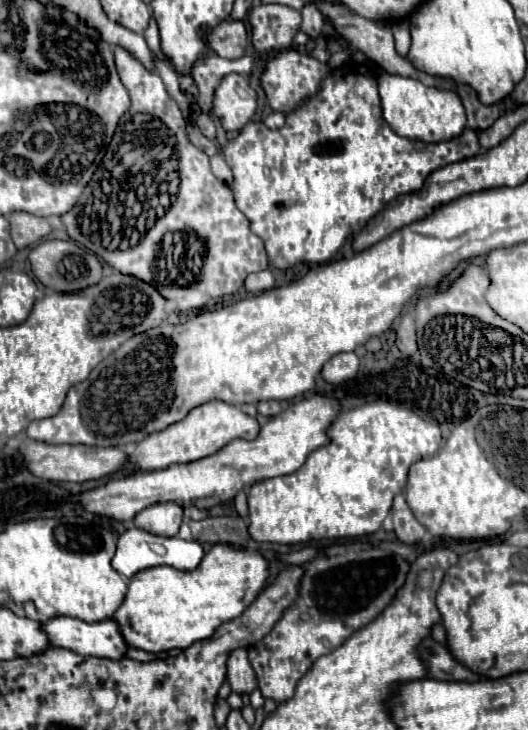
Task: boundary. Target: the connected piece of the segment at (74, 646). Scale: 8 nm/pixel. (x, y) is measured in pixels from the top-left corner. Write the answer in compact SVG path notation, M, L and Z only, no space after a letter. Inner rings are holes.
M55 617L43 623L43 629L47 631L53 647L71 649L79 655L107 657L119 661L129 649L115 619L85 623L71 617Z

